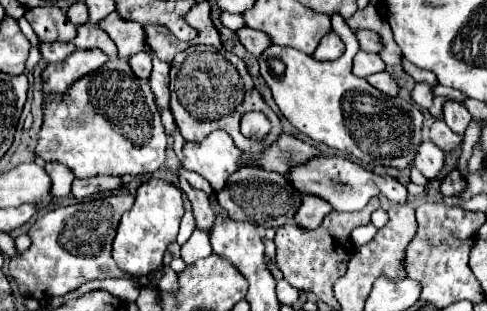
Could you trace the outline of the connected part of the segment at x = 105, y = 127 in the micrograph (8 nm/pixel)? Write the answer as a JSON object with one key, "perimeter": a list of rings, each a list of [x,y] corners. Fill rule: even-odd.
{"perimeter":[[[116,59],[104,63],[100,69],[78,79],[62,97],[54,97],[44,105],[44,121],[36,145],[36,155],[44,161],[64,163],[76,177],[86,179],[90,175],[146,175],[164,165],[166,133],[160,121],[160,113],[154,103],[148,81],[138,79],[128,59]]]}

